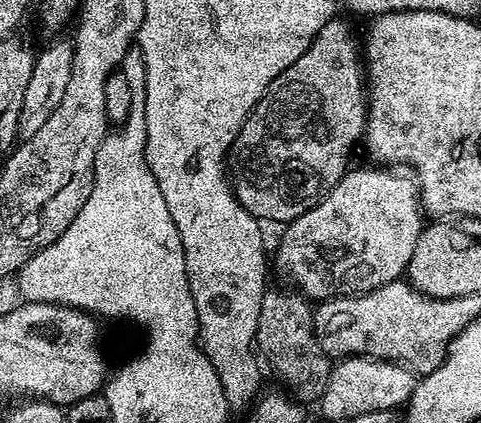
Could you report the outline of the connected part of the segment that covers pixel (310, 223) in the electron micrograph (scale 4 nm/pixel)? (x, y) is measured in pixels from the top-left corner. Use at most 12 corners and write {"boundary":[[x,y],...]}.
{"boundary":[[347,169],[283,229],[278,262],[311,300],[410,269],[419,183]]}

